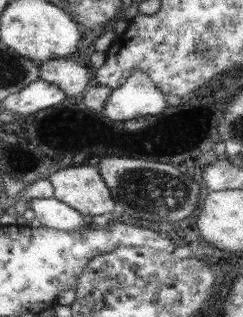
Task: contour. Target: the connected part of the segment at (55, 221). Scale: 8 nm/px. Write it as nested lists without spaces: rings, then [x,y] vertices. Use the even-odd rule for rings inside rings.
[[[57,198],[34,199],[29,204],[35,217],[49,228],[73,232],[91,226],[91,218]]]

